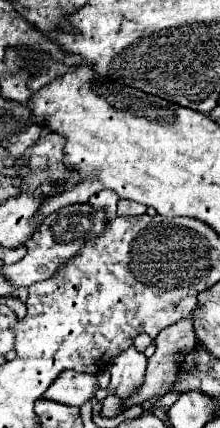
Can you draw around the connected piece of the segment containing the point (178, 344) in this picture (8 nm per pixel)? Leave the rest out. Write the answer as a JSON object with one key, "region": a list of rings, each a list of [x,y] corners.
{"region":[[[191,317],[181,319],[179,323],[163,329],[155,339],[155,355],[151,359],[147,359],[147,373],[145,373],[143,385],[129,399],[123,401],[121,409],[143,405],[145,401],[157,401],[165,393],[169,393],[173,389],[173,383],[177,381],[177,371],[179,371],[179,363],[183,361],[183,355],[191,353],[195,349],[195,343],[197,343],[197,339],[195,339],[195,333],[191,327]]]}

